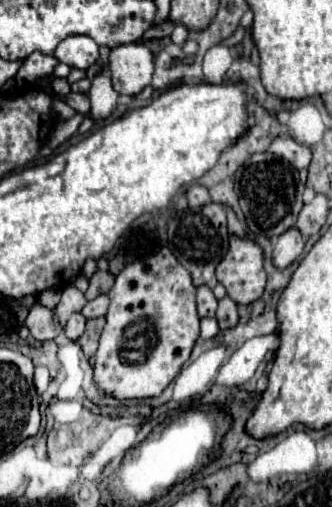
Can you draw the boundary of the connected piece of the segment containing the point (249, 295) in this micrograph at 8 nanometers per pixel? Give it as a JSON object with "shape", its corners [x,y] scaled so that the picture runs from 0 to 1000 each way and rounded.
{"shape":[[[693,462],[687,497],[657,517],[651,544],[657,544],[657,556],[675,560],[687,584],[711,600],[753,600],[753,596],[777,592],[795,580],[795,564],[801,564],[801,536],[795,536],[795,501],[789,501],[789,489],[759,469],[747,469],[747,465],[717,469],[711,462]]]}

